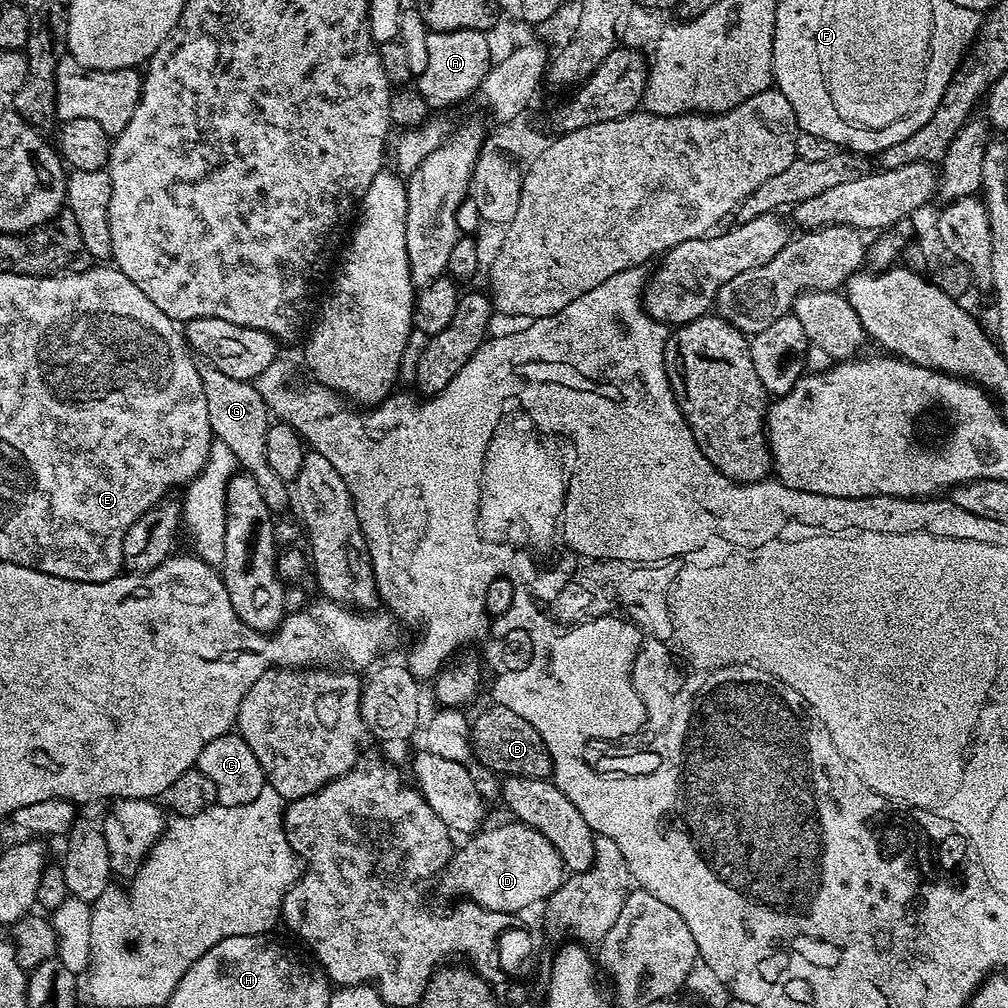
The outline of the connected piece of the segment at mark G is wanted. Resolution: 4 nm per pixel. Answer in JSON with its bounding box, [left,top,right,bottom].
[199,363,294,514]

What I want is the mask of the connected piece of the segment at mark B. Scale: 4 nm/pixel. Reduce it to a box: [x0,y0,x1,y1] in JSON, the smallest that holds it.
[471,704,552,780]

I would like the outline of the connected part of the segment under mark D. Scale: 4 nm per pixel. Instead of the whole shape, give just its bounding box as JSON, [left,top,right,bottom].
[438,823,566,914]

